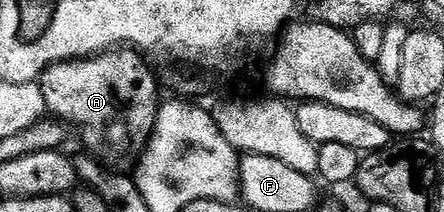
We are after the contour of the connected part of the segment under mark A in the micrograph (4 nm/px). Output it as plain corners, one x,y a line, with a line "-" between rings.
123,46
118,50
100,52
97,56
85,56
77,60
63,60
49,66
39,75
37,81
41,94
45,94
45,106
54,119
79,131
79,140
86,151
100,164
111,170
127,170
138,161
139,155
147,149
155,119
159,113
161,97
159,84
151,68
138,51

